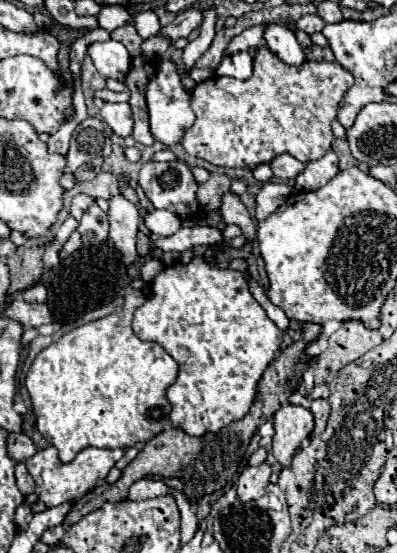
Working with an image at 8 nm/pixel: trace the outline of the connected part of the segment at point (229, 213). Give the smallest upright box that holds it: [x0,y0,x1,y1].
[220,191,256,241]

